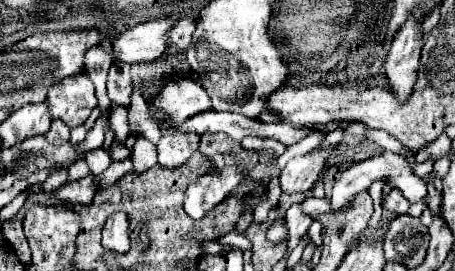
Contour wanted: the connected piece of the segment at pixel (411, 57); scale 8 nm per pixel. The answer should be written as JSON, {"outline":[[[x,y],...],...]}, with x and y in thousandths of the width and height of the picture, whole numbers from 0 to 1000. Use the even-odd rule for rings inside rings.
{"outline":[[[903,70],[868,129],[851,225],[842,240],[842,277],[855,292],[851,321],[881,380],[899,365],[908,314],[916,299],[925,166],[930,166],[925,92],[912,85],[912,70]]]}

